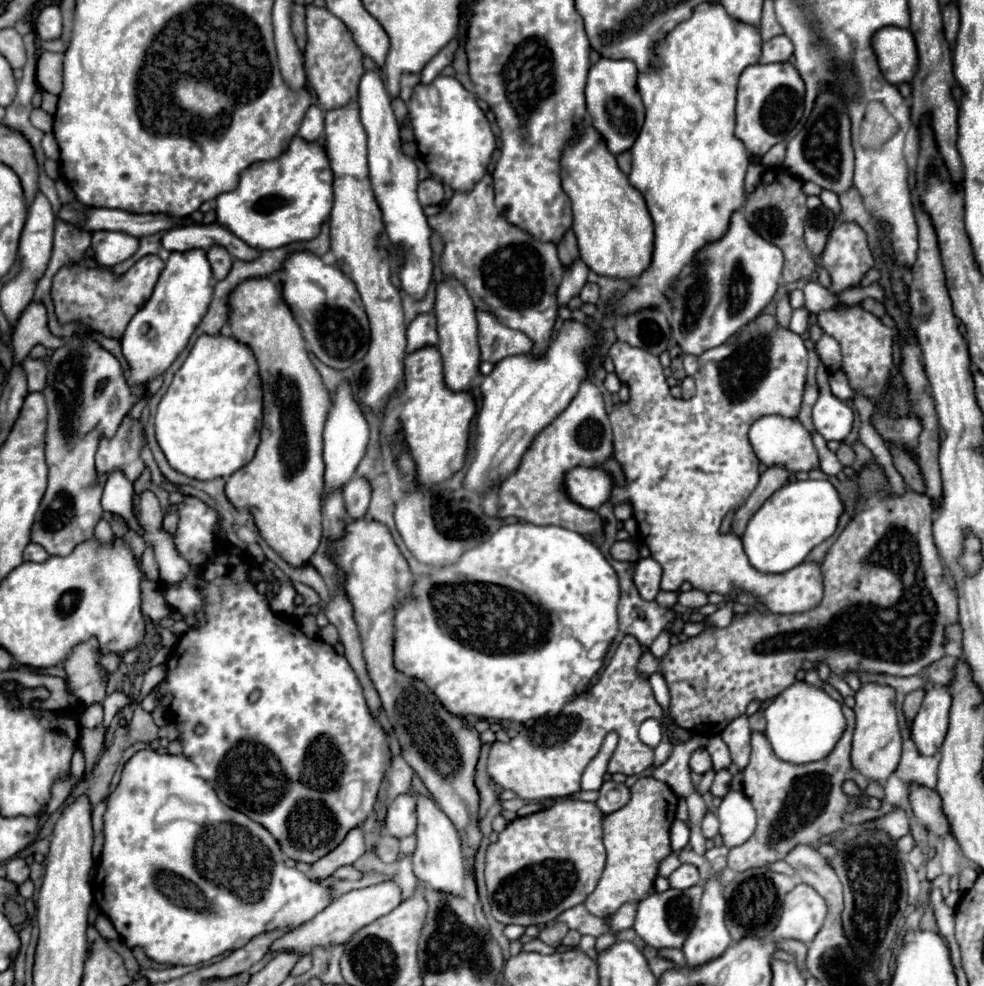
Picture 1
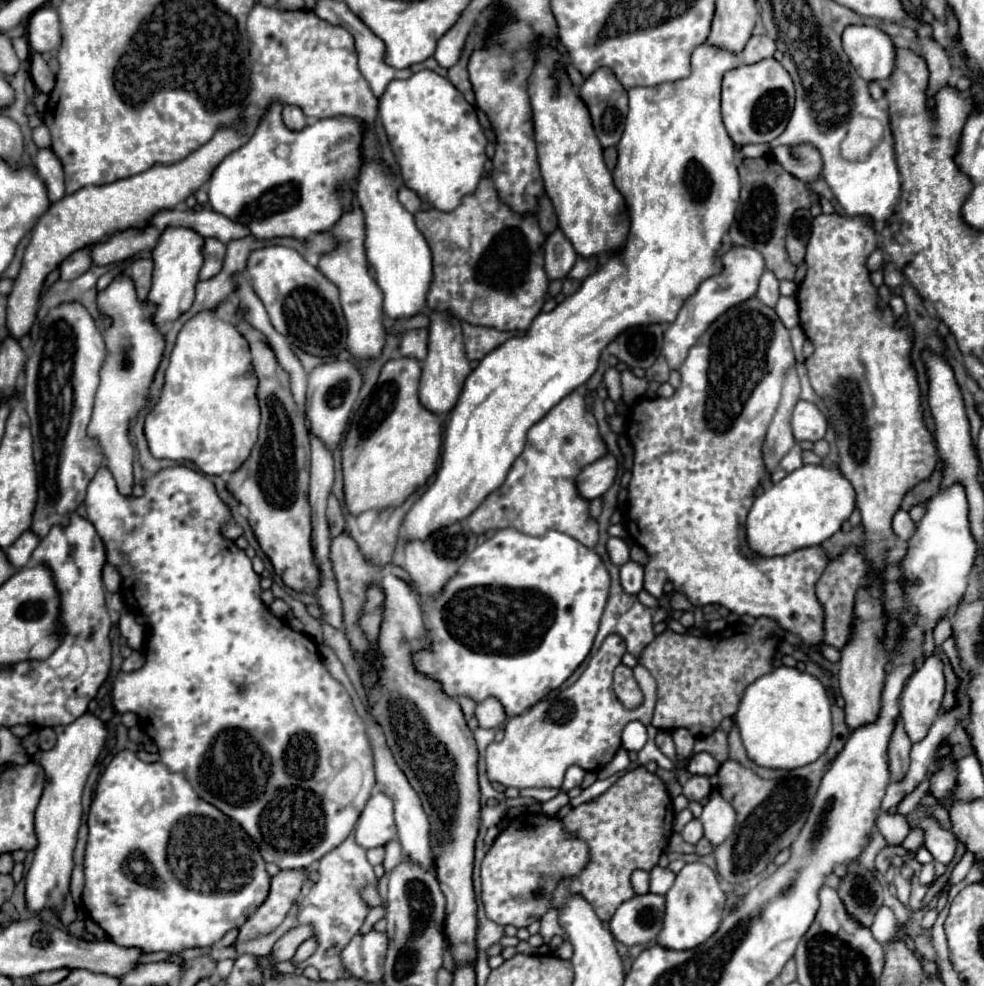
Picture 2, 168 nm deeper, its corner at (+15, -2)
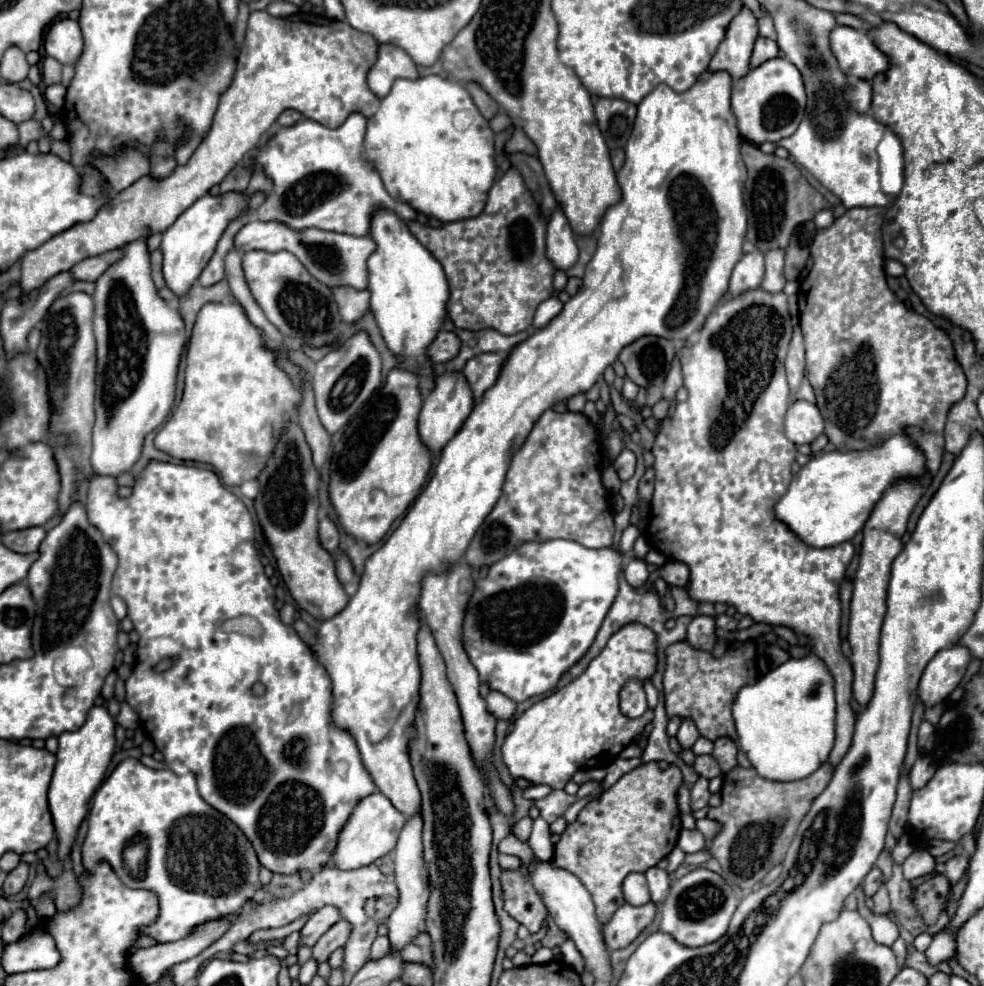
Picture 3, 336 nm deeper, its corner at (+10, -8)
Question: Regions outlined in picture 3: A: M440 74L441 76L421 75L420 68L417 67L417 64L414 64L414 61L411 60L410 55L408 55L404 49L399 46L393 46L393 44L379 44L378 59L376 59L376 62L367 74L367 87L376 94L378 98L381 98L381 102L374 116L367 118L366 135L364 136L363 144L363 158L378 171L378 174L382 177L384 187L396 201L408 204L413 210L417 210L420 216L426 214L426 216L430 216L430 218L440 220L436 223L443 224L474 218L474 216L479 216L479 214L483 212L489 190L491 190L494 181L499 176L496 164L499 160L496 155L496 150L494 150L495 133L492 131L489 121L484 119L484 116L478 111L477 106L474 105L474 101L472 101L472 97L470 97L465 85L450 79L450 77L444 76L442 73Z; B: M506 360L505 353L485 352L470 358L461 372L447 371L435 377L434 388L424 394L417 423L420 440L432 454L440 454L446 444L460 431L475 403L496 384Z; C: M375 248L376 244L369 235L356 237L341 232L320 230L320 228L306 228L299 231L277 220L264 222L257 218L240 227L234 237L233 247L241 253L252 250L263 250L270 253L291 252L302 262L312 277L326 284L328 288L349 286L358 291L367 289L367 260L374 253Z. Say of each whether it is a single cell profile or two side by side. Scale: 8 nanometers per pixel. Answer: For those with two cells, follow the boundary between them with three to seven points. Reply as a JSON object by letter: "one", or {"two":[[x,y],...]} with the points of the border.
{"A":{"two":[[421,75],[415,79],[399,77],[393,83],[388,93],[381,99]]},"B":{"two":[[461,372],[469,387],[475,402]]},"C":"one"}

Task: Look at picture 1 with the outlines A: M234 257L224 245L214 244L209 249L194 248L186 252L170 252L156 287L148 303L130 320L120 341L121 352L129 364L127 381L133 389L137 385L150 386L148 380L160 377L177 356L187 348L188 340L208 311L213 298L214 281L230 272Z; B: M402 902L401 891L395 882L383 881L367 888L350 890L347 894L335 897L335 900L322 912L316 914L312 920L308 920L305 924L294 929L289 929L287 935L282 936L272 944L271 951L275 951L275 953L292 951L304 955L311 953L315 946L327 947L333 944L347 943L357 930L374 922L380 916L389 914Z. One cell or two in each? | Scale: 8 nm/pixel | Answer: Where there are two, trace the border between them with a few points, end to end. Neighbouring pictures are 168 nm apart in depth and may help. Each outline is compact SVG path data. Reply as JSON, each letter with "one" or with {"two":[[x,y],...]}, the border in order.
{"A":{"two":[[207,249],[206,257],[214,280]]},"B":"one"}

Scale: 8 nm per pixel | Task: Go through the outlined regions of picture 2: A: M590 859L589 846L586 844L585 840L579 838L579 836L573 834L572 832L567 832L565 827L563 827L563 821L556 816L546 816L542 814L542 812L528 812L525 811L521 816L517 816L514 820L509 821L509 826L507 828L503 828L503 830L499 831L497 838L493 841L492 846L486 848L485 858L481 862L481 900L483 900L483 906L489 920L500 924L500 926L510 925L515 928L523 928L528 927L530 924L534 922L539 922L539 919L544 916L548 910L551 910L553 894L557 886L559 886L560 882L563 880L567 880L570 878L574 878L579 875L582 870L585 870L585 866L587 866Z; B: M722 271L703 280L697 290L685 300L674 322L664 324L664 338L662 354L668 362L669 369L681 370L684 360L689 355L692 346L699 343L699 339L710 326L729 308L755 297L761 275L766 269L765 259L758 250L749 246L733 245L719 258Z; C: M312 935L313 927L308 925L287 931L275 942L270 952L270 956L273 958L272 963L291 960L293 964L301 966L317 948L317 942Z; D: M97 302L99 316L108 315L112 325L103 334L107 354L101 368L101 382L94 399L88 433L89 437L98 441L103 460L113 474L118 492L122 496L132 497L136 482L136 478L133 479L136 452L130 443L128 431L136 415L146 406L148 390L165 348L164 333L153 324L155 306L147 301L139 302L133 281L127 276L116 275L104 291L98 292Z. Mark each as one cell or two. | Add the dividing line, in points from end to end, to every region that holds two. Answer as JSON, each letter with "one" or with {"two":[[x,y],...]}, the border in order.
{"A":"one","B":"one","C":{"two":[[312,937],[308,937],[294,951],[291,959]]},"D":"one"}

